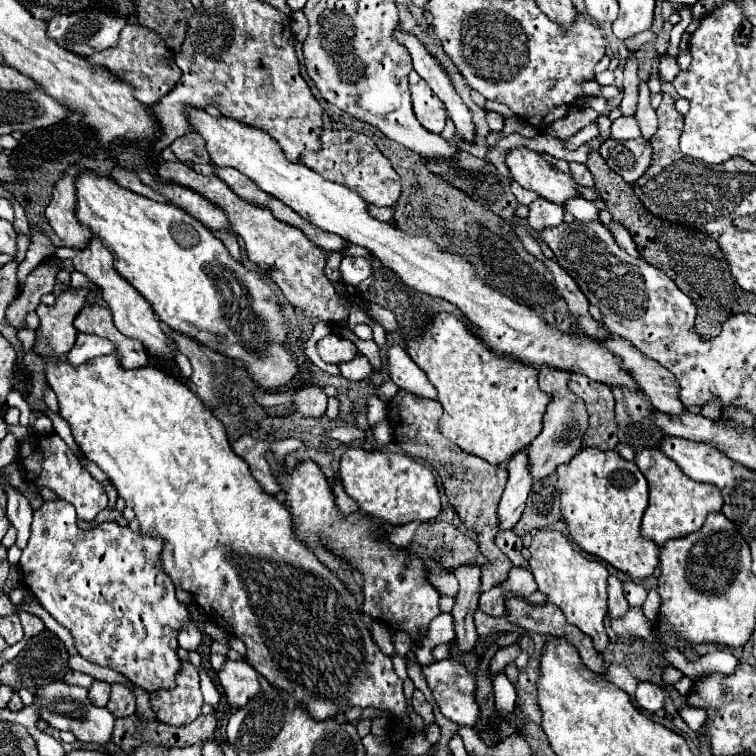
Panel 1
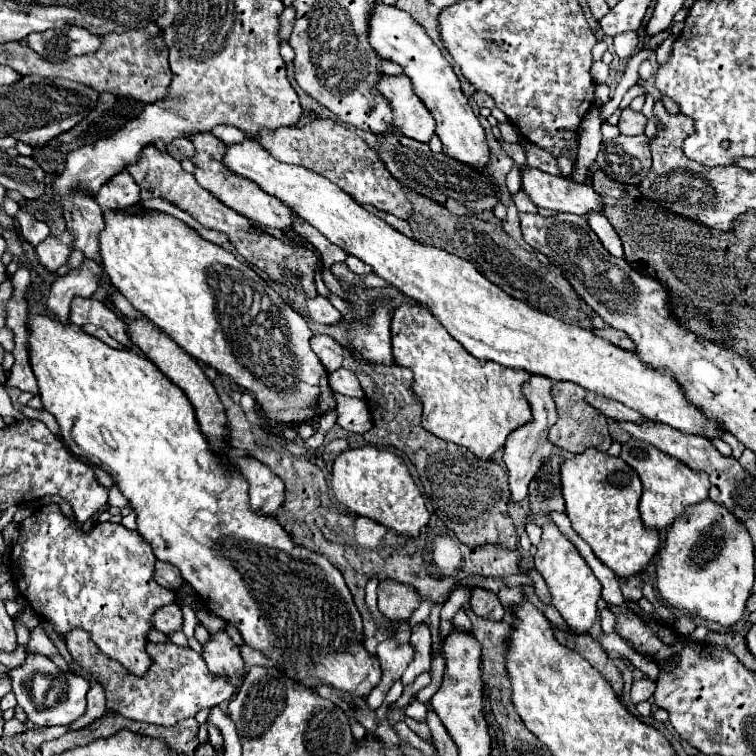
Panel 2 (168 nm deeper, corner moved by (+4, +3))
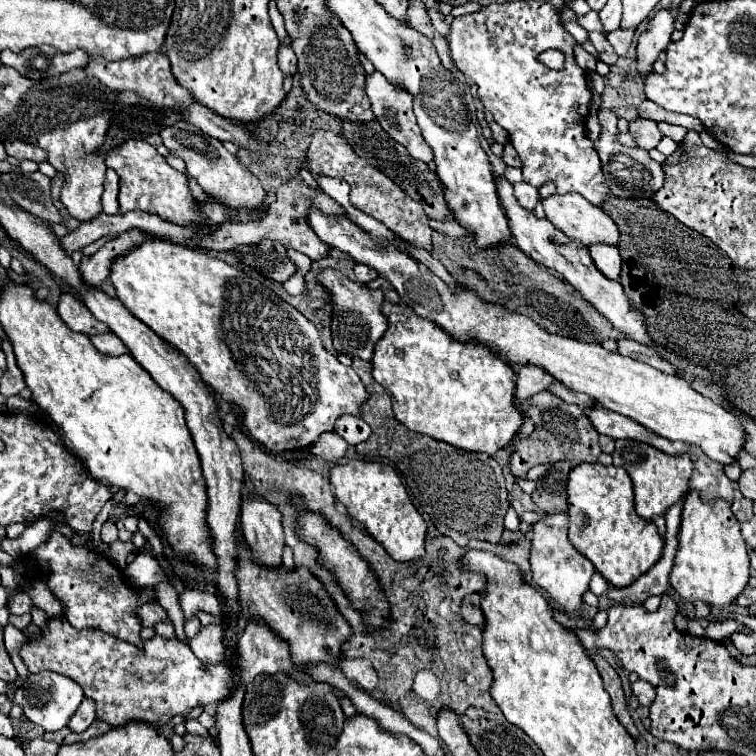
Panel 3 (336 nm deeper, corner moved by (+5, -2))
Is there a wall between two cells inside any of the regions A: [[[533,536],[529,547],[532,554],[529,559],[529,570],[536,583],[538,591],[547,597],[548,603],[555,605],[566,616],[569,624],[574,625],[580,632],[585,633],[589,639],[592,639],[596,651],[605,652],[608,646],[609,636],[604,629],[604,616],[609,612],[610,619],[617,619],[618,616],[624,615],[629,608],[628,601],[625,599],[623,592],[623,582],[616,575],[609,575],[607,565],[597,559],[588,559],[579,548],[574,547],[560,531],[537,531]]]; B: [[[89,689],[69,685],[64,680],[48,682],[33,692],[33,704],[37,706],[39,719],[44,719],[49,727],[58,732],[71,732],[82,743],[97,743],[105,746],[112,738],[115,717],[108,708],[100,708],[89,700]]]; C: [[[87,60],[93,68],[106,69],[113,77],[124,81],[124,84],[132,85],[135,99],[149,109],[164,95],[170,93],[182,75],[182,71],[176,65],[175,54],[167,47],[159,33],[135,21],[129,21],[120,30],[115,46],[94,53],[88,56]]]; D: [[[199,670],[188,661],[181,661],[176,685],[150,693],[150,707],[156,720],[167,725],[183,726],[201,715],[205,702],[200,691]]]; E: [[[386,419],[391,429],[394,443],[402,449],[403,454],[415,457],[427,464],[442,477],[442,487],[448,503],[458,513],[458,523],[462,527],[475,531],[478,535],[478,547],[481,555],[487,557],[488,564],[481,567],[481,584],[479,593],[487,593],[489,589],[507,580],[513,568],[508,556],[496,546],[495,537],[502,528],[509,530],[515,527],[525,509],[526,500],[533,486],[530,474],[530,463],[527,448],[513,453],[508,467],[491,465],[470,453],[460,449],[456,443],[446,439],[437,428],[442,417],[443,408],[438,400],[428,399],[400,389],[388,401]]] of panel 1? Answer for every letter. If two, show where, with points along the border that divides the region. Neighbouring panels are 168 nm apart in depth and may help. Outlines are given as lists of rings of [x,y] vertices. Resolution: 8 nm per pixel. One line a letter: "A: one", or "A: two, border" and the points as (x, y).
A: two, border (609, 575), (606, 578), (606, 604), (608, 611)
B: one
C: one
D: one
E: two, border (507, 468), (506, 482), (496, 510), (498, 524), (502, 527)

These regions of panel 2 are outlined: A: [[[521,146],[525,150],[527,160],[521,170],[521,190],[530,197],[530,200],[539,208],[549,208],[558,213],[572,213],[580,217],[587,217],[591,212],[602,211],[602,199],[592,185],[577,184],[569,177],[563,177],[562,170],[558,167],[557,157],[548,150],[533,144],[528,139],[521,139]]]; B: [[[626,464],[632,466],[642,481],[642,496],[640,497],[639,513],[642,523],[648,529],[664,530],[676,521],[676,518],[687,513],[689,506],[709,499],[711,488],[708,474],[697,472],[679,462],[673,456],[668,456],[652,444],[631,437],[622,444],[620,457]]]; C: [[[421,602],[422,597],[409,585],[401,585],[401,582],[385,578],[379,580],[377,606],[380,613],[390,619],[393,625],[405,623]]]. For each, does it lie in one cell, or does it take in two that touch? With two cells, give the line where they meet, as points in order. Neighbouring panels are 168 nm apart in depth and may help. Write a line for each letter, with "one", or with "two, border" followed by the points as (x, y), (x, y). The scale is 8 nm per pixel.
A: two, border (525, 165), (535, 166), (548, 173), (561, 175)
B: one
C: one

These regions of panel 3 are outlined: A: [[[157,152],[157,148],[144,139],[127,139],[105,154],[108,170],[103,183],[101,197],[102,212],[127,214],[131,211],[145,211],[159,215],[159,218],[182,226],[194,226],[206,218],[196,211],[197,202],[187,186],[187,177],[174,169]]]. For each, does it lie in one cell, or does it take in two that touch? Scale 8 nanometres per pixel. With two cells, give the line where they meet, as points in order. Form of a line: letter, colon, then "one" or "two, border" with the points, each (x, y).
A: two, border (108, 168), (110, 167), (118, 177), (118, 212)

